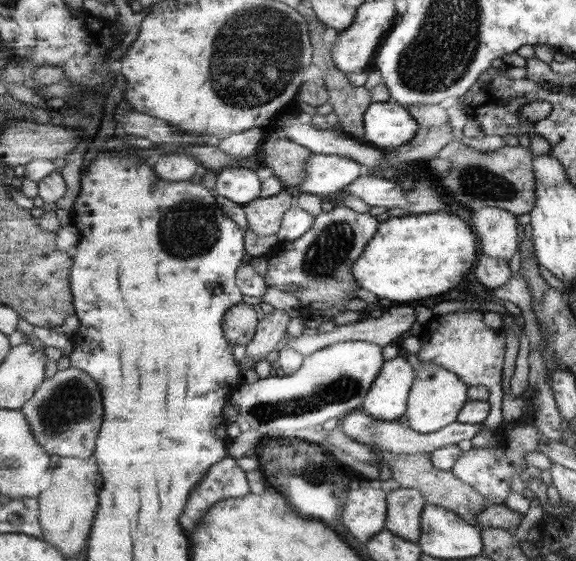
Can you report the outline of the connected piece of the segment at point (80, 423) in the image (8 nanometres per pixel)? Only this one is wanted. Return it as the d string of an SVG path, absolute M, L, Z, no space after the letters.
M70 366L58 370L51 378L44 378L36 393L20 409L25 412L34 439L51 456L88 459L93 457L97 435L104 421L104 404L101 400L101 387L86 374L86 370Z

